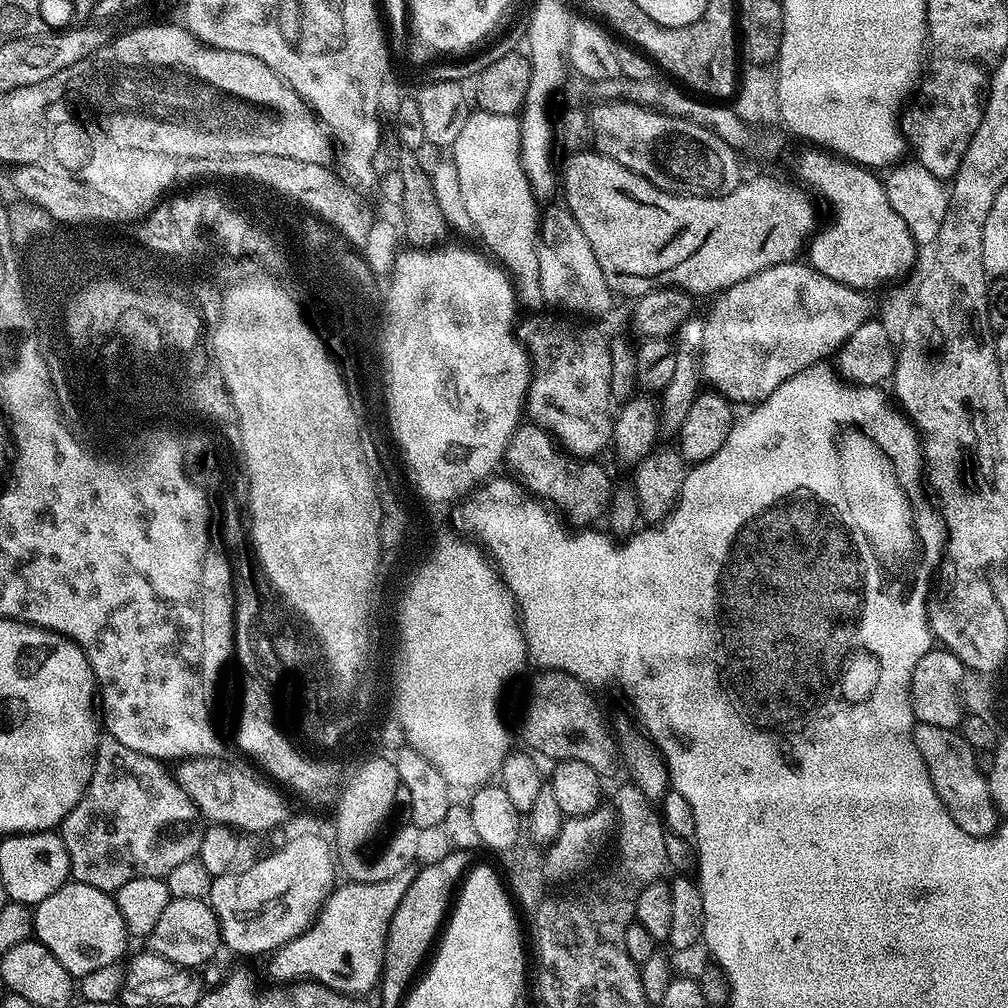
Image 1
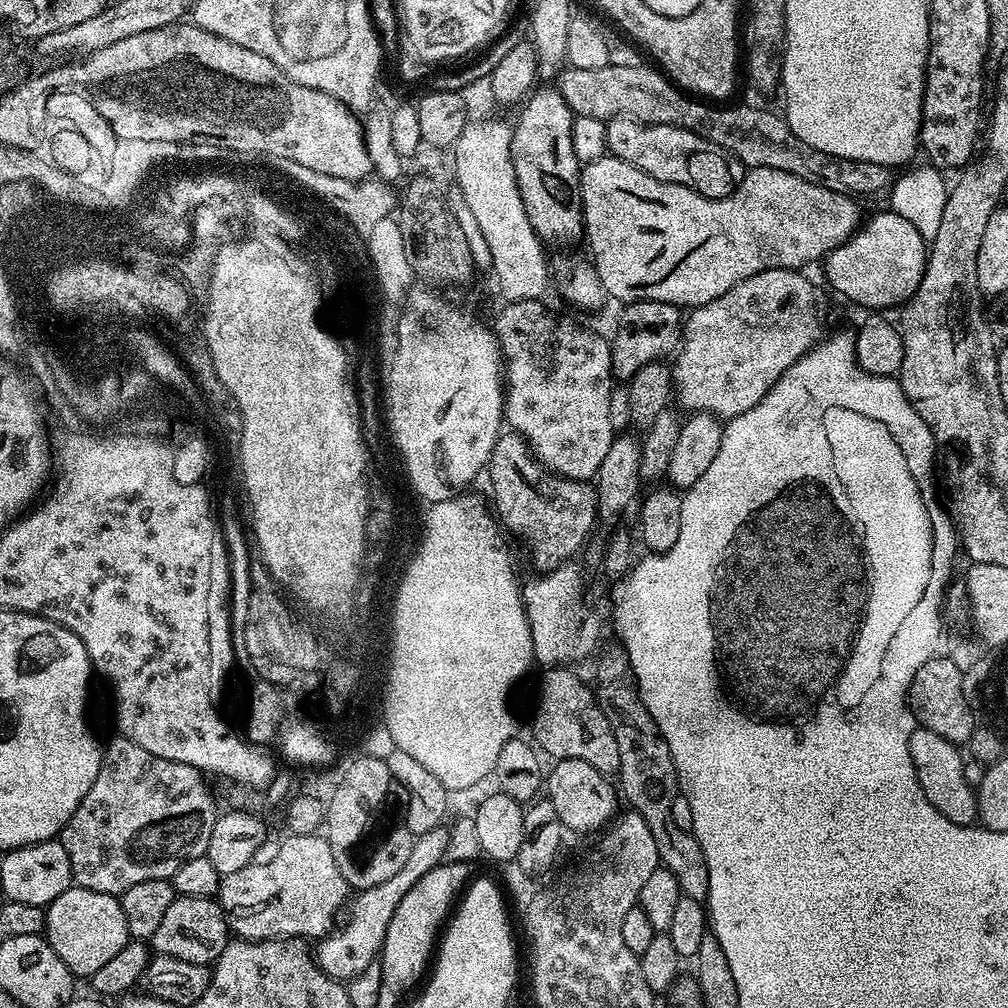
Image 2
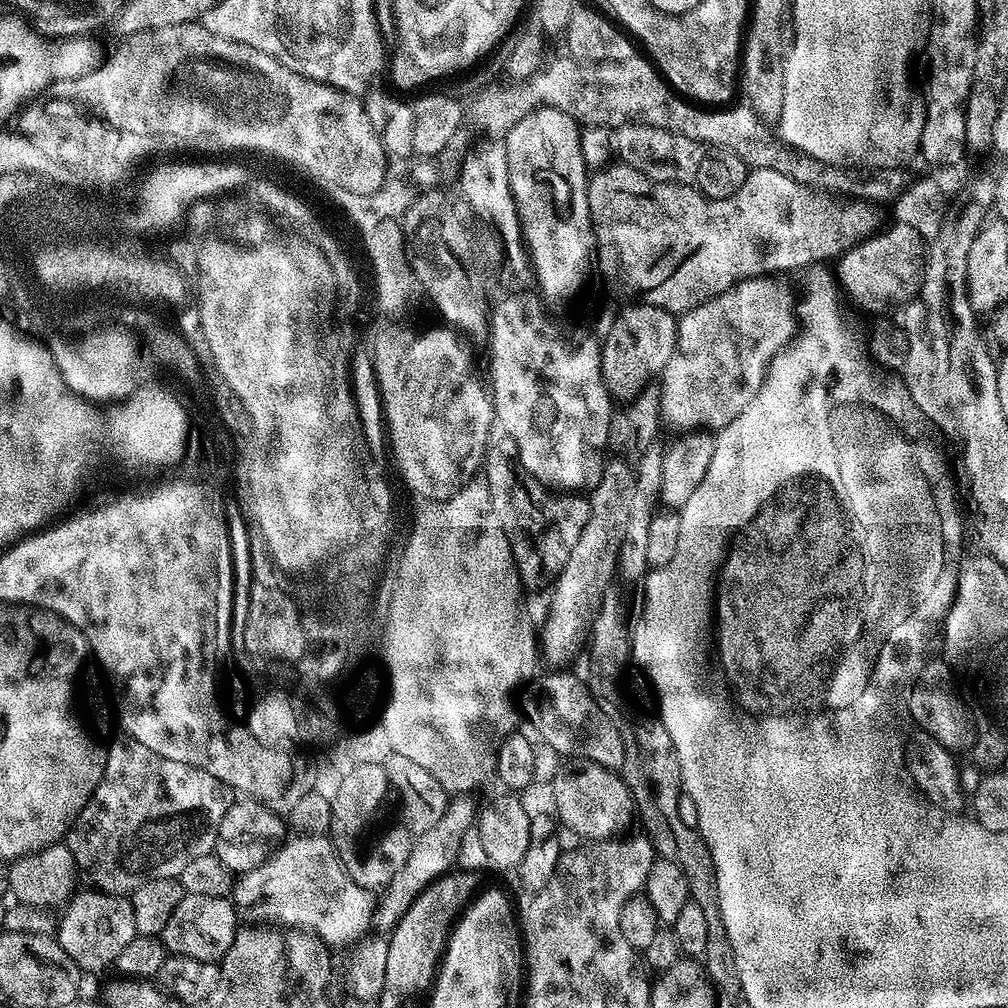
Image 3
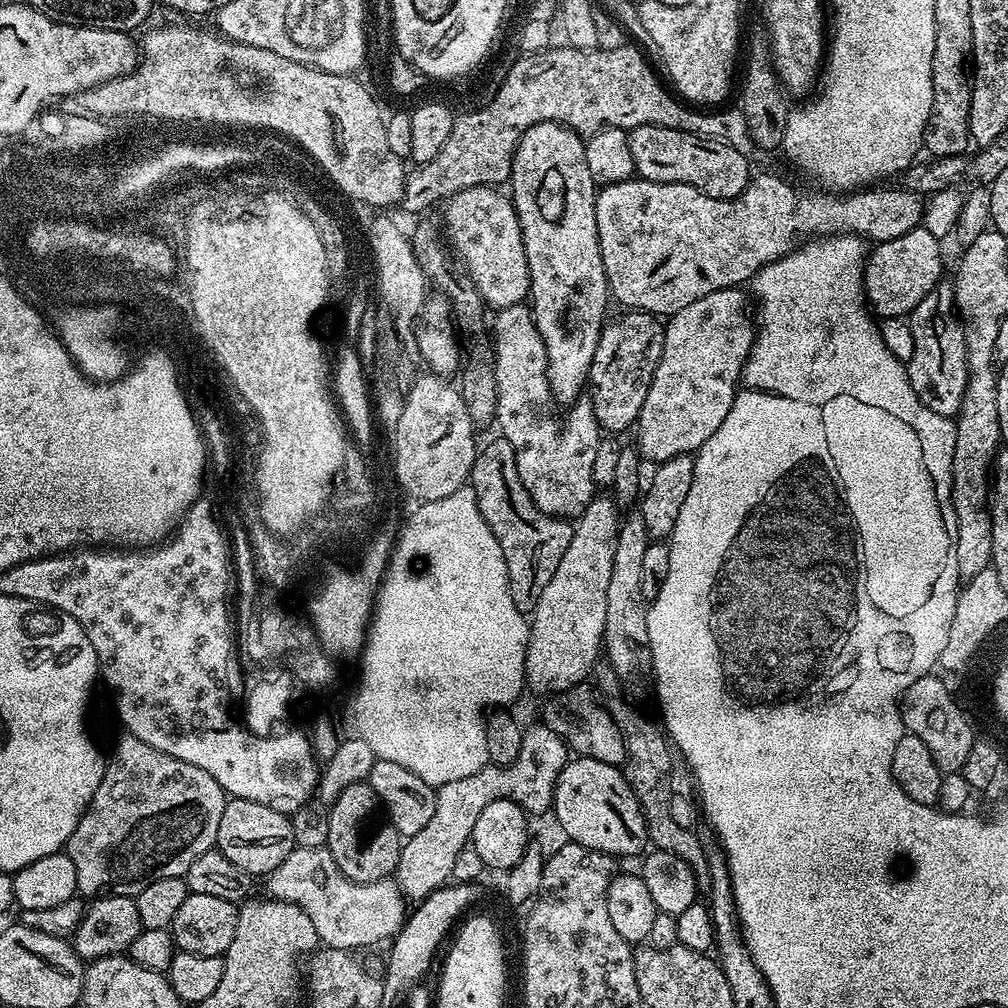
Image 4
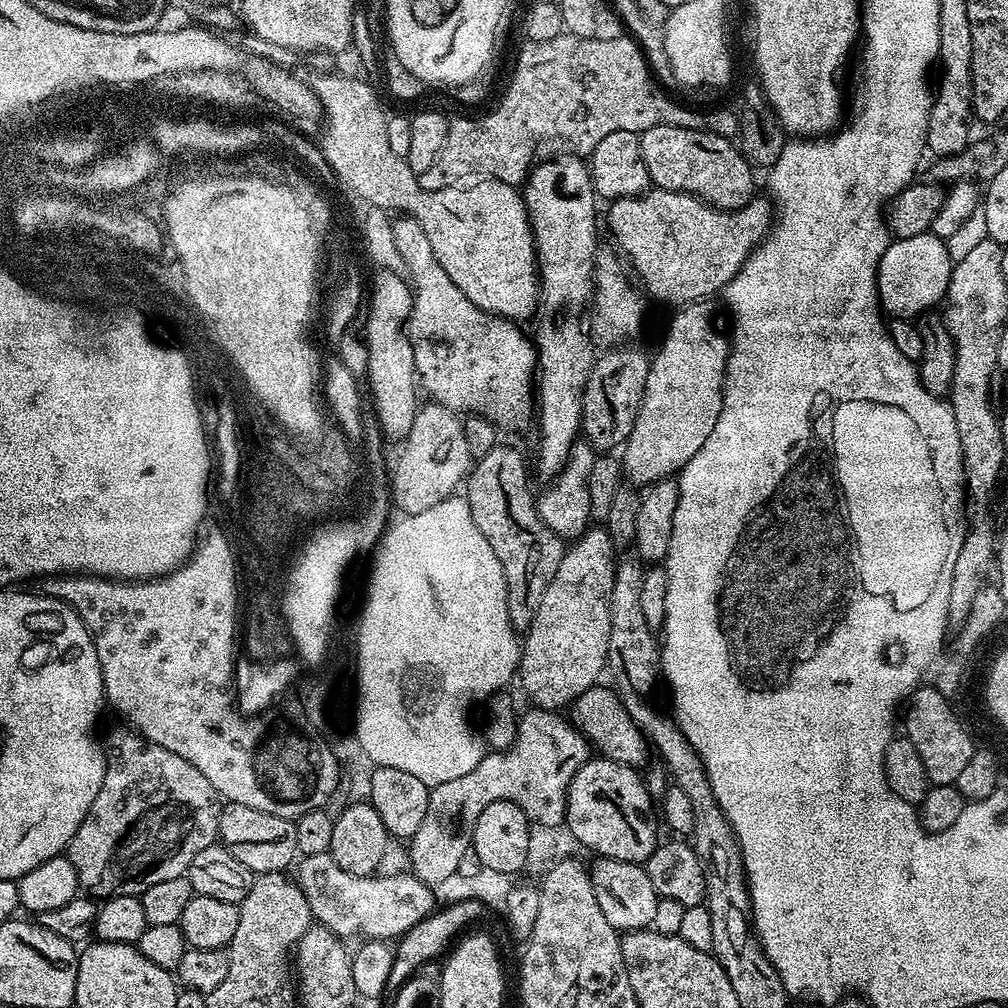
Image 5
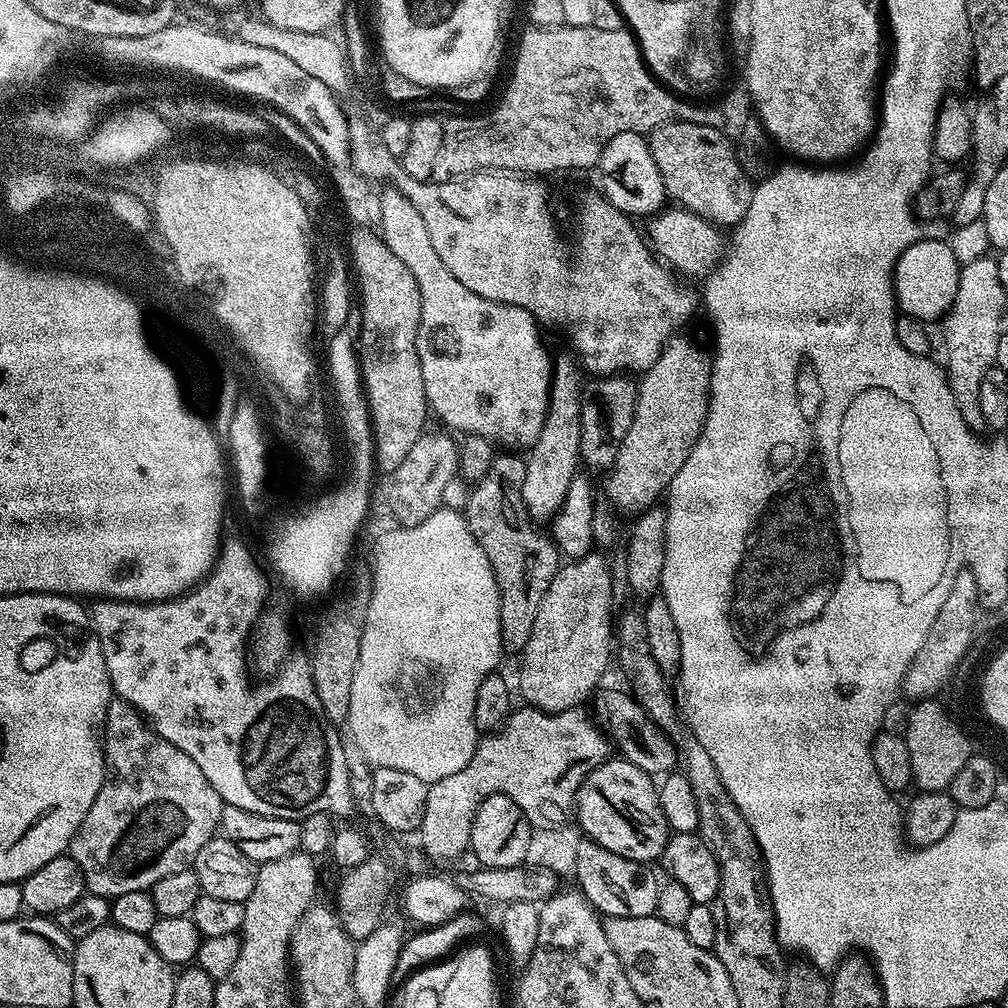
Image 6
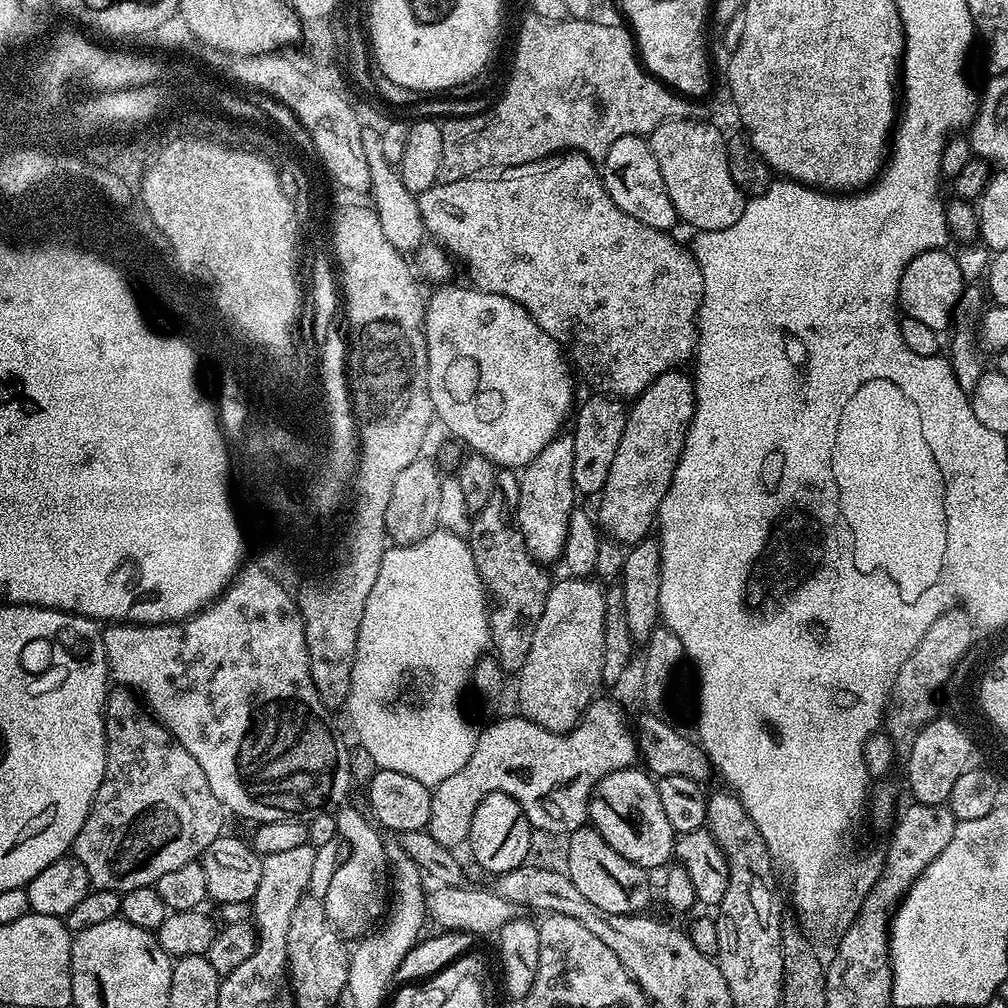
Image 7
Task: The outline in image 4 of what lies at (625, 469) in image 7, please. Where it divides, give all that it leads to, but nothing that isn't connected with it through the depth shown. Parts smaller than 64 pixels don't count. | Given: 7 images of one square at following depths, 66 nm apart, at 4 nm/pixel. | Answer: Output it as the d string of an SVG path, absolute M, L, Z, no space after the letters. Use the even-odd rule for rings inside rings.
M739 287L714 290L706 294L706 298L698 298L698 302L690 302L690 306L667 317L662 358L654 370L646 402L642 402L640 417L634 425L634 444L645 461L663 462L675 456L699 452L710 434L722 426L726 414L730 414L754 339L754 324L748 321L748 312L744 309L750 300L740 291Z

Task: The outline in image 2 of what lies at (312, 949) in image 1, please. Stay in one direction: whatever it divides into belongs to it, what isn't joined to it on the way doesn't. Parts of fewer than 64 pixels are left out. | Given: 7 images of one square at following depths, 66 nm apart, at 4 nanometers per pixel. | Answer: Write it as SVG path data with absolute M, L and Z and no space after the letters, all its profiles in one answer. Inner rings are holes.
M443 827L415 837L410 858L407 859L407 863L403 864L402 870L399 870L398 874L390 878L389 881L361 891L352 906L352 914L344 926L329 932L317 943L320 945L314 948L314 959L320 969L337 982L349 982L348 980L354 979L355 976L362 975L371 964L373 967L386 938L390 920L398 909L398 904L424 874L434 870L442 863L448 851L449 833Z

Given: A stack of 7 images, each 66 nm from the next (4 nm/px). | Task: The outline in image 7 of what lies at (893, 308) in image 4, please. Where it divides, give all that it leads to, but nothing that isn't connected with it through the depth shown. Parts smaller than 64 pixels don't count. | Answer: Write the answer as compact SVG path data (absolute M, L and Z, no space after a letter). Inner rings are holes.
M935 248L918 254L906 266L900 279L898 308L903 315L918 318L930 326L930 330L943 333L944 327L952 320L952 311L961 303L966 291L966 279L959 269L955 255L944 248Z

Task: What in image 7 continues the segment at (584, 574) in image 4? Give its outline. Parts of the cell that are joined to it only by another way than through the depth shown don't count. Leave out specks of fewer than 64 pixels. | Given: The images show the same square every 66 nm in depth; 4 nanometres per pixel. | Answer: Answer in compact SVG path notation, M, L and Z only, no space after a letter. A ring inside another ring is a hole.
M592 578L563 579L549 587L530 654L522 662L516 684L519 715L551 732L569 732L580 721L603 678L605 589Z

